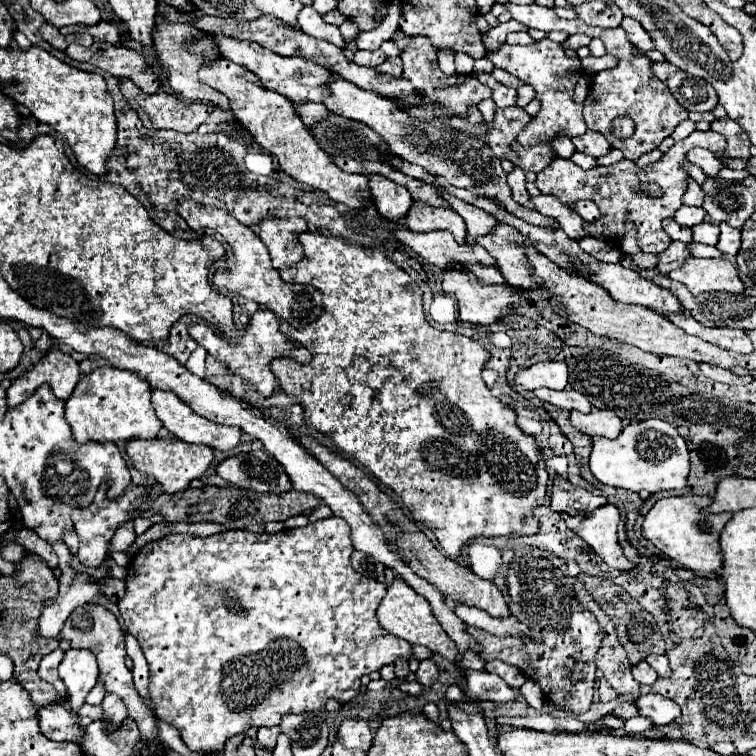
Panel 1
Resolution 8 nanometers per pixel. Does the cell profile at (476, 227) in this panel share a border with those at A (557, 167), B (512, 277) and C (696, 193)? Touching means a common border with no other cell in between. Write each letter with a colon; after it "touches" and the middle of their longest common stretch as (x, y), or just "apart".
A: apart
B: touches (487, 234)
C: apart

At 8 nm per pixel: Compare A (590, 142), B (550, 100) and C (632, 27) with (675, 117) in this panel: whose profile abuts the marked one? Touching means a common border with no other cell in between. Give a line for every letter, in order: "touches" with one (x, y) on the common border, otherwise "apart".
A: touches (603, 135)
B: touches (583, 117)
C: touches (629, 40)

